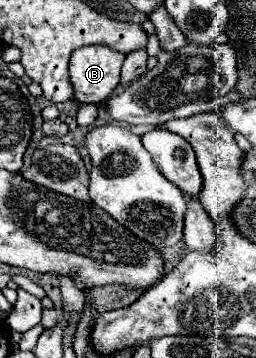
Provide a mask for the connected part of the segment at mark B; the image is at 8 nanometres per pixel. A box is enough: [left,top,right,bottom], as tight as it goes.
[70,45,124,103]

